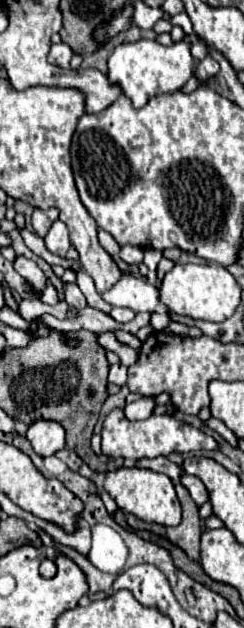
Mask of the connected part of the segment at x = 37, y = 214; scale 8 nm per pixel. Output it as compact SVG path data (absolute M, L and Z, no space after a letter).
M48 208L48 210L34 210L34 214L32 214L32 228L34 228L34 232L38 234L38 236L46 236L46 232L48 232L48 228L52 226L52 222L58 218L58 210L56 208Z

